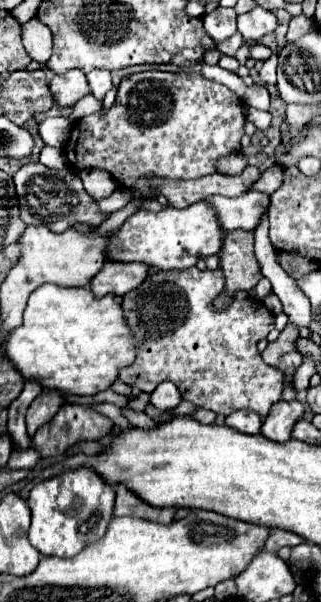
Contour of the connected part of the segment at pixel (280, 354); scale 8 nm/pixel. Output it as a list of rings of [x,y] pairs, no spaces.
[[[287,324],[287,328],[281,332],[281,336],[271,342],[263,352],[263,362],[267,366],[273,366],[277,370],[283,372],[283,394],[281,400],[293,400],[295,398],[295,388],[291,384],[293,380],[293,372],[295,368],[303,362],[303,356],[295,350],[295,340],[299,338],[297,334],[297,326],[295,324]]]

